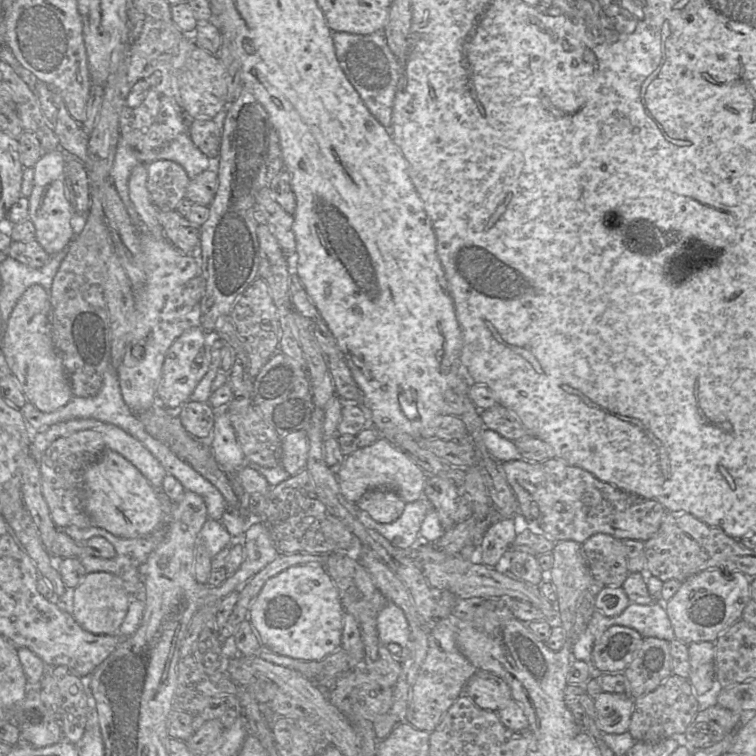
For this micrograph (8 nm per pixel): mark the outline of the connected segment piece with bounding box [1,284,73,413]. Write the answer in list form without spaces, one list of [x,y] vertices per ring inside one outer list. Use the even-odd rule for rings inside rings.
[[[41,285],[29,286],[17,301],[5,325],[1,349],[27,401],[38,410],[54,412],[72,399],[71,386],[51,336],[50,298]]]

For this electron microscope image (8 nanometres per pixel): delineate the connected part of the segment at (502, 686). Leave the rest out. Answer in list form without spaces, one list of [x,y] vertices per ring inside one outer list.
[[[476,671],[468,681],[464,693],[481,709],[497,712],[511,699],[511,691],[500,677]]]

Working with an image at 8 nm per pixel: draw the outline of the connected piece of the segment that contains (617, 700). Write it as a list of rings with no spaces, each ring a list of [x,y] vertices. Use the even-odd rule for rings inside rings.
[[[601,692],[595,699],[596,726],[603,734],[628,731],[634,699],[626,693]]]

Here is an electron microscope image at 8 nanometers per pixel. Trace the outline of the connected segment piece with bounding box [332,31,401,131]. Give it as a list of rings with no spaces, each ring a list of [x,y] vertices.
[[[384,31],[369,35],[333,32],[332,39],[337,60],[347,79],[370,113],[390,131],[394,99],[401,77],[401,65],[399,59],[389,49]]]

